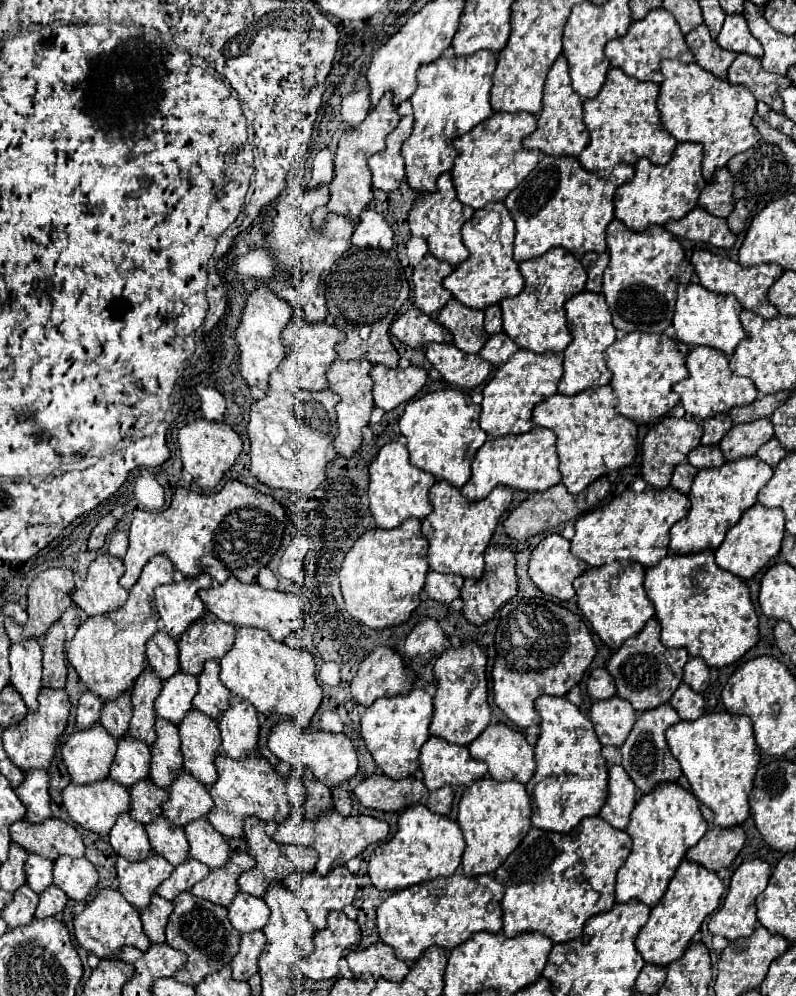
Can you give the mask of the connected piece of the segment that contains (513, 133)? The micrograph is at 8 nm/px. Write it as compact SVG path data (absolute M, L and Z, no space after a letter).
M492 114L474 130L456 138L454 148L460 152L452 168L452 182L456 196L462 204L478 210L488 202L502 202L540 160L538 150L524 150L522 140L536 130L536 116L518 114Z

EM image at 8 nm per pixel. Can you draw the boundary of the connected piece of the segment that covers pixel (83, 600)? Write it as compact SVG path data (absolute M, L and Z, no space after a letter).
M110 554L98 556L90 568L82 590L72 592L72 600L88 616L106 614L124 606L128 592L120 586L124 564Z

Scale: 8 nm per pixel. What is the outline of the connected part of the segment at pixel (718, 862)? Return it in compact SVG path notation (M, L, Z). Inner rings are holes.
M714 824L708 826L708 832L700 838L700 842L688 850L686 860L698 862L700 866L718 872L720 868L728 868L746 842L746 834L742 826L718 828Z

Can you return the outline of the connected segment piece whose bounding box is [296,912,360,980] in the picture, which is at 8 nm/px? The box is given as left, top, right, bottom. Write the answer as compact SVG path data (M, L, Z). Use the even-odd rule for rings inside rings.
M344 912L328 914L328 926L314 936L312 956L298 962L298 970L310 980L328 980L338 976L338 960L344 950L360 944L360 928Z

